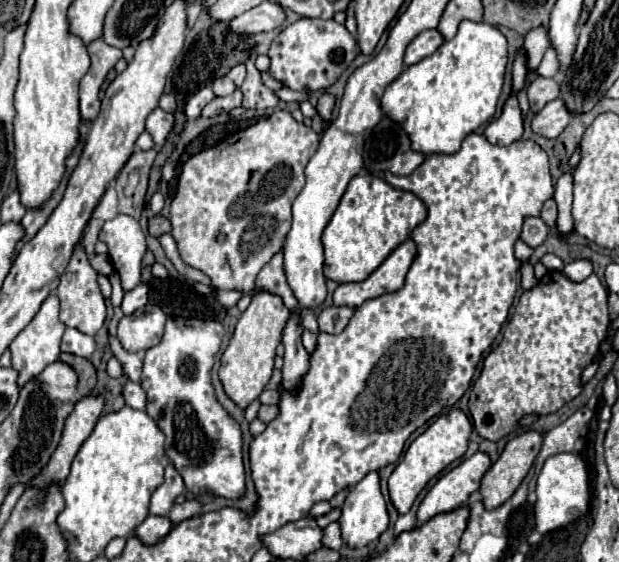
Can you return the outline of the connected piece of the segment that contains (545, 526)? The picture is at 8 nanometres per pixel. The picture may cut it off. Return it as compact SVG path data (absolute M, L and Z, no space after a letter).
M576 452L550 456L544 462L544 468L538 476L536 494L538 494L538 500L534 504L534 516L536 516L536 528L540 534L568 526L570 522L582 518L588 512L588 504L590 504L588 474L586 474L584 460Z

